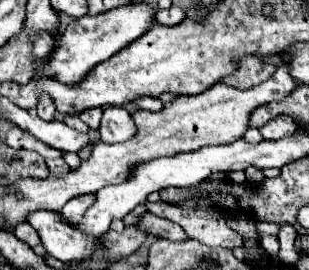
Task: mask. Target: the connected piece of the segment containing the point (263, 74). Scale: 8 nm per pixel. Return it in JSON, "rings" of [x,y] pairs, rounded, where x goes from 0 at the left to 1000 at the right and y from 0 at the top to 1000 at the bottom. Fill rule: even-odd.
{"rings":[[[783,211],[777,226],[777,256],[757,278],[725,285],[718,300],[731,315],[757,315],[770,330],[809,330],[822,315],[841,315],[848,300],[874,293],[887,270],[887,241],[867,233],[828,233],[828,211]]]}

